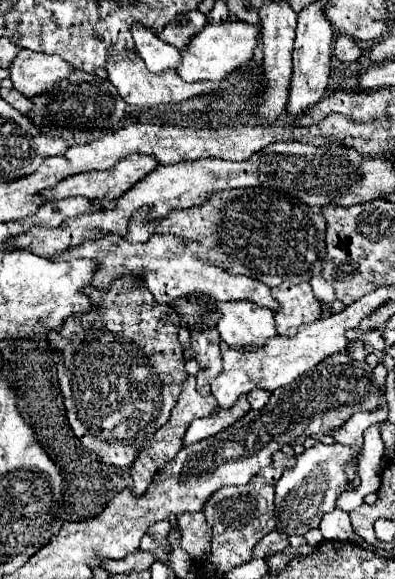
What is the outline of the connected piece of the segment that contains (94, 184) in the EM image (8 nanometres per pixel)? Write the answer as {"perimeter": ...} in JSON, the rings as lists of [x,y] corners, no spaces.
{"perimeter":[[[139,153],[139,155],[131,155],[131,157],[125,157],[123,161],[115,163],[113,169],[105,169],[105,171],[89,171],[89,173],[79,173],[79,175],[71,175],[67,179],[63,179],[57,187],[53,187],[51,191],[45,193],[45,197],[49,197],[51,201],[55,199],[65,199],[65,197],[77,197],[77,195],[83,195],[87,199],[99,199],[103,203],[103,207],[109,207],[113,209],[115,207],[115,201],[127,193],[137,181],[141,181],[145,175],[149,175],[159,163],[155,163],[155,157],[151,155],[145,155],[145,153]]]}

